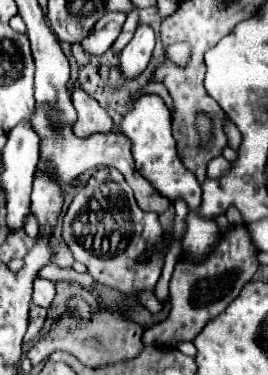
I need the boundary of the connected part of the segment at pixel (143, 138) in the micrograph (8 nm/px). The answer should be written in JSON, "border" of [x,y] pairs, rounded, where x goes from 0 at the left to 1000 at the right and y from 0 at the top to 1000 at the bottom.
{"border":[[[530,253],[507,280],[500,296],[485,296],[478,307],[463,307],[448,317],[448,333],[418,339],[418,349],[470,360],[470,371],[485,371],[493,387],[493,424],[507,435],[515,461],[552,477],[552,488],[619,531],[657,536],[657,531],[687,531],[701,557],[724,563],[746,552],[746,520],[754,504],[739,493],[739,483],[724,477],[724,467],[687,445],[687,435],[664,424],[657,413],[657,376],[634,355],[634,301],[612,280],[612,269],[582,253]]]}

